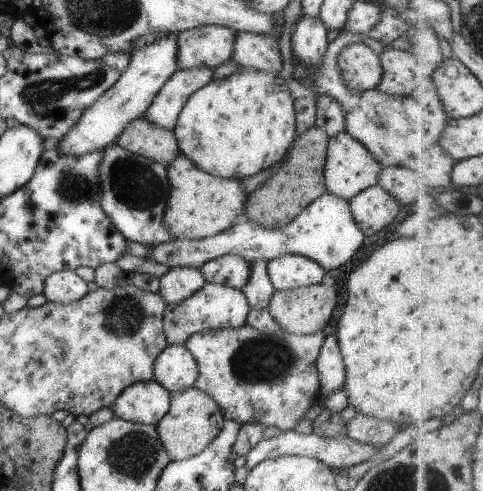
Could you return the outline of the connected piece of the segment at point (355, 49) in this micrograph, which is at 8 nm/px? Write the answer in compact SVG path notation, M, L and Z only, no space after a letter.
M362 42L345 46L338 55L338 68L346 88L366 92L377 88L383 68L380 56Z

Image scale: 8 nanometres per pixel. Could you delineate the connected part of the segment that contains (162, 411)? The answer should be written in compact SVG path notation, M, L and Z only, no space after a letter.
M156 380L140 381L123 390L113 403L115 416L133 423L156 425L170 410L171 393Z

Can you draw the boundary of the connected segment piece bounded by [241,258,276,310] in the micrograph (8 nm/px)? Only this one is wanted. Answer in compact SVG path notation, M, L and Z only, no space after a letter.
M262 258L254 260L251 263L252 272L250 272L248 282L241 288L248 302L251 303L251 308L256 308L256 310L267 308L276 289L268 276L267 264L268 261Z

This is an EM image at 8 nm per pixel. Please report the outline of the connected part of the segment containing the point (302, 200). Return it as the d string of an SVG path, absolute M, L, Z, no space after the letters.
M316 125L295 137L286 154L286 160L278 166L278 170L272 172L272 176L262 186L247 196L244 218L252 220L258 226L276 230L290 224L306 206L322 196L327 191L324 169L329 140L328 134Z

